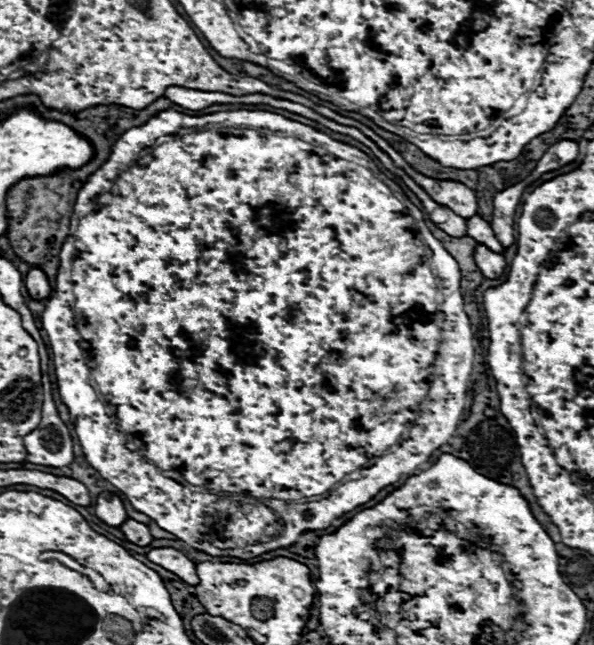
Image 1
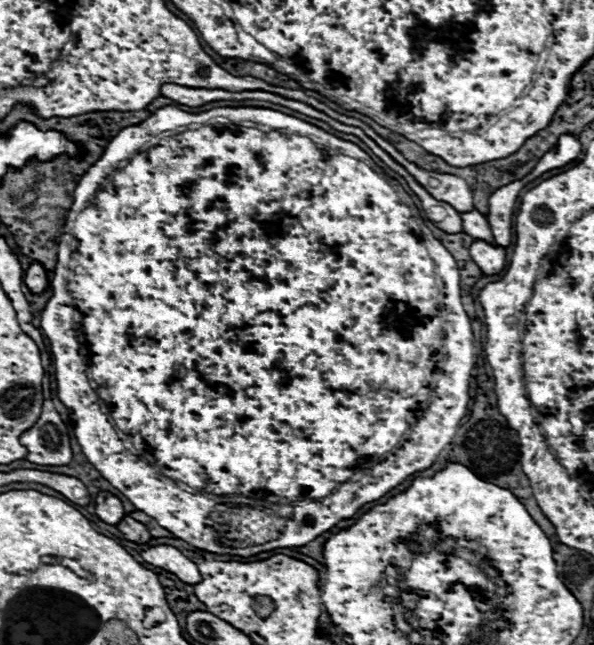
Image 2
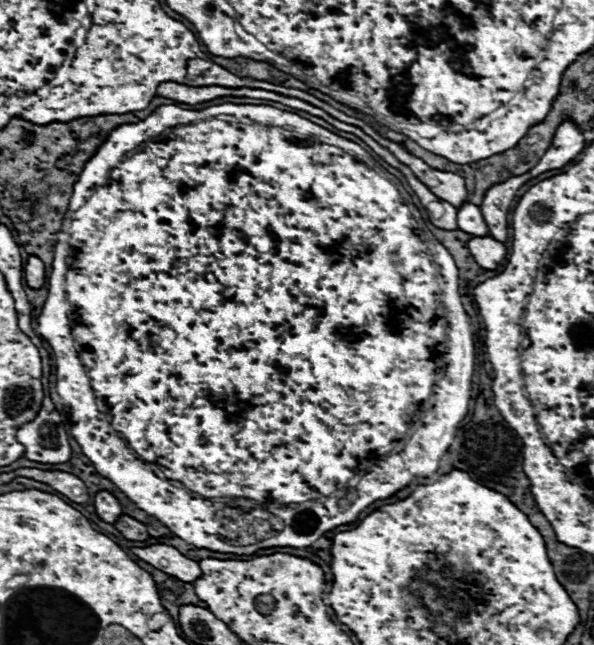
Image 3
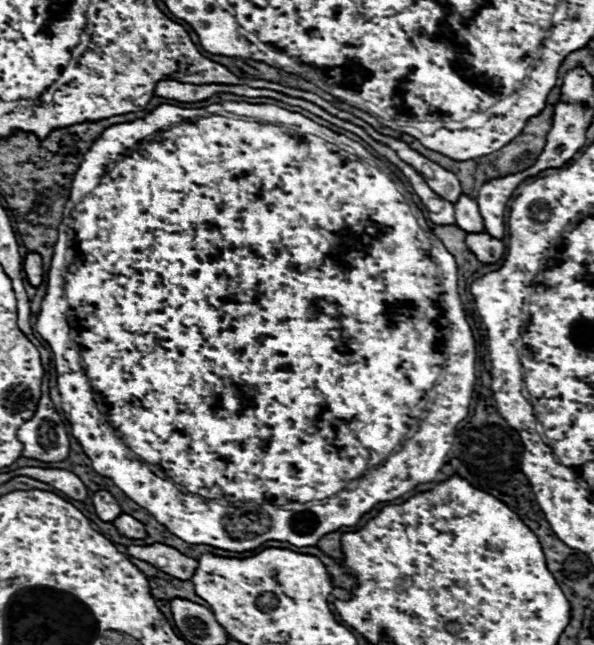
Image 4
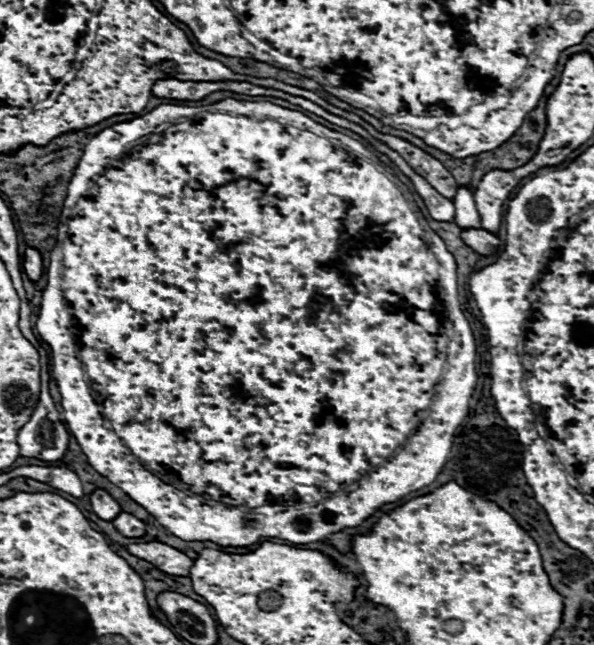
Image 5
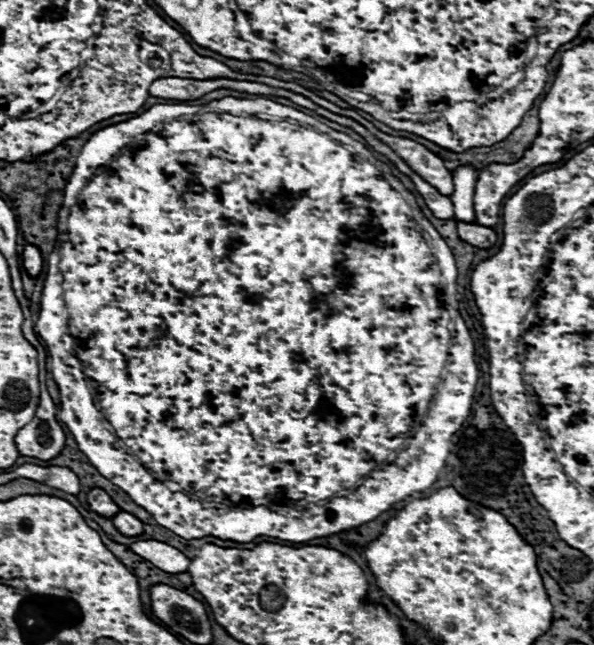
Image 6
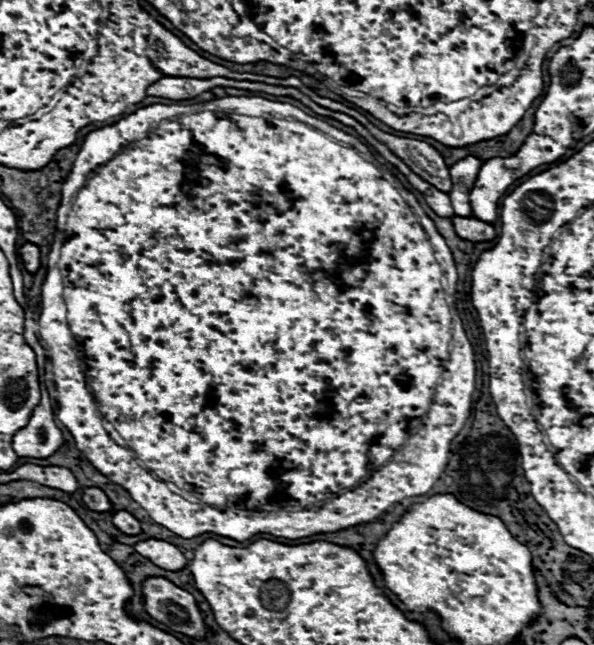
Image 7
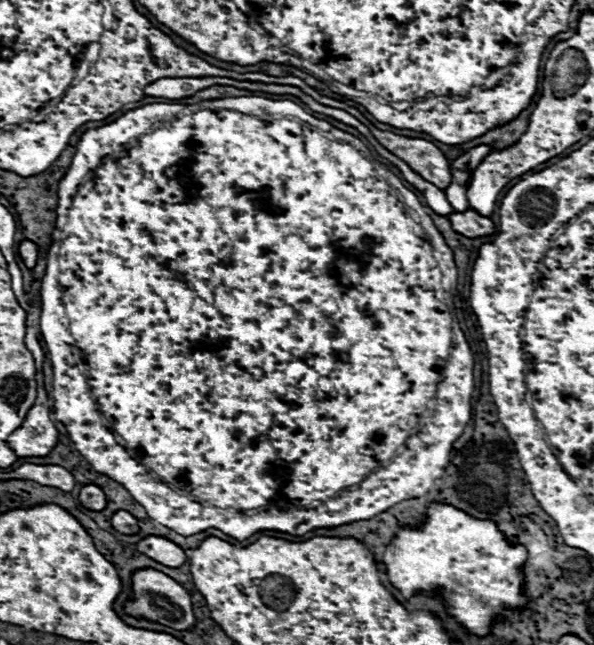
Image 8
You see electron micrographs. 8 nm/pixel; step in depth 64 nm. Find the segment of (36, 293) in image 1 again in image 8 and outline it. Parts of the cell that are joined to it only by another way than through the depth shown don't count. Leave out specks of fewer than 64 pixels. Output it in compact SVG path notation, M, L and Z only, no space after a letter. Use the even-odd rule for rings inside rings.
M30 240L20 242L18 254L20 254L22 262L24 262L28 268L34 268L34 266L36 266L36 260L38 260L38 246L36 246L34 242L30 242Z

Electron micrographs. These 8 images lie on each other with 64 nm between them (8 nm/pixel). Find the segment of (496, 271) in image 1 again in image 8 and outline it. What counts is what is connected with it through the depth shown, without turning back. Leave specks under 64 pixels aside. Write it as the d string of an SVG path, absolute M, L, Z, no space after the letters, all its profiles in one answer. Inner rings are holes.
M466 210L466 212L452 212L450 222L458 234L466 234L466 238L480 238L480 236L490 236L494 234L494 224L490 218L480 216L476 210Z

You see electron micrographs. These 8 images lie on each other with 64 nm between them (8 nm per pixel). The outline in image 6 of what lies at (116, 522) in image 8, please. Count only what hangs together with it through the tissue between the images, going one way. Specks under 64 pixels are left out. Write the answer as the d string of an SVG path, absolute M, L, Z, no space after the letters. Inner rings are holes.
M118 512L114 518L112 518L114 526L124 534L124 536L138 536L144 532L144 524L142 520L138 520L136 516L128 514L128 512Z

